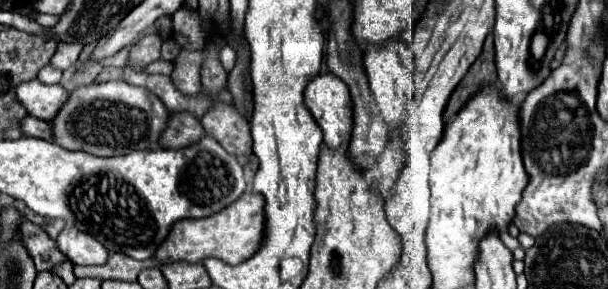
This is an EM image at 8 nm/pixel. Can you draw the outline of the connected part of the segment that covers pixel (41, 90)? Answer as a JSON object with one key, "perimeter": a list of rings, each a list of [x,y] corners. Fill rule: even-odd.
{"perimeter":[[[39,79],[25,81],[17,87],[17,101],[25,111],[37,119],[53,119],[63,101],[67,101],[67,91],[61,85],[45,85]]]}

